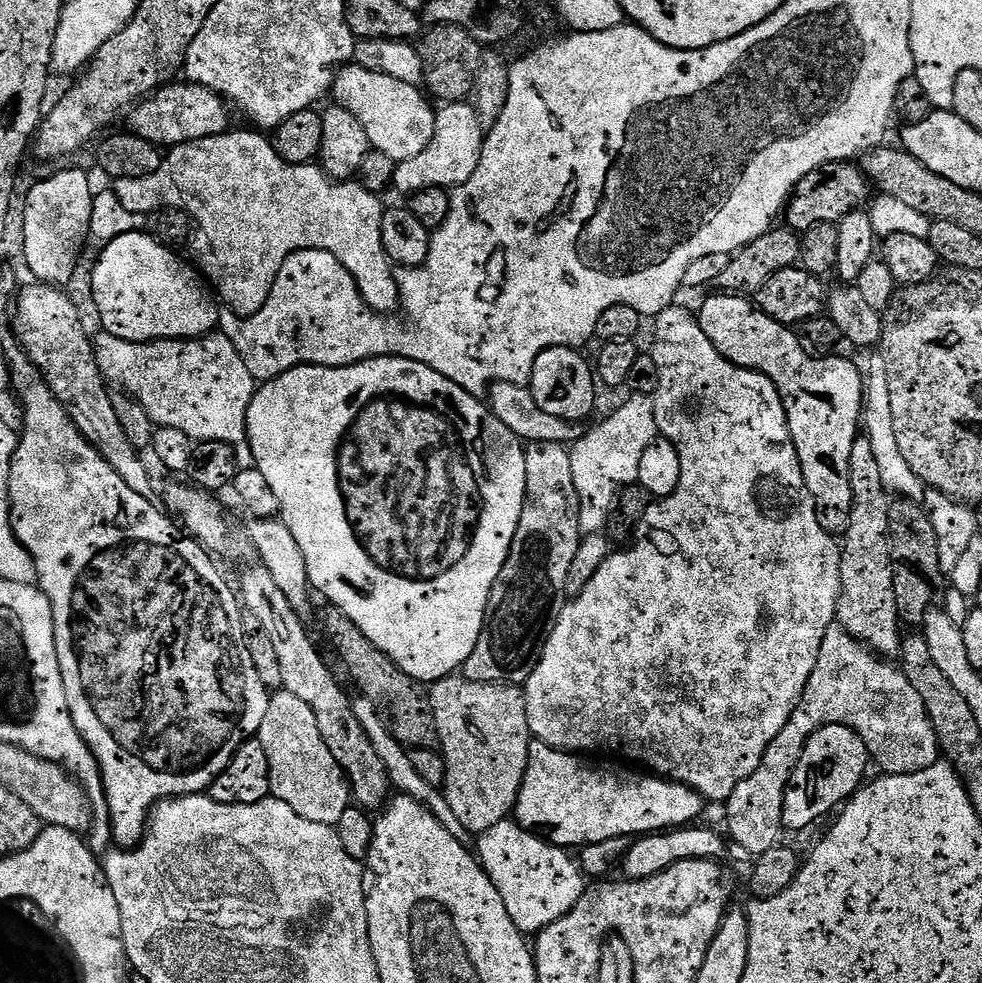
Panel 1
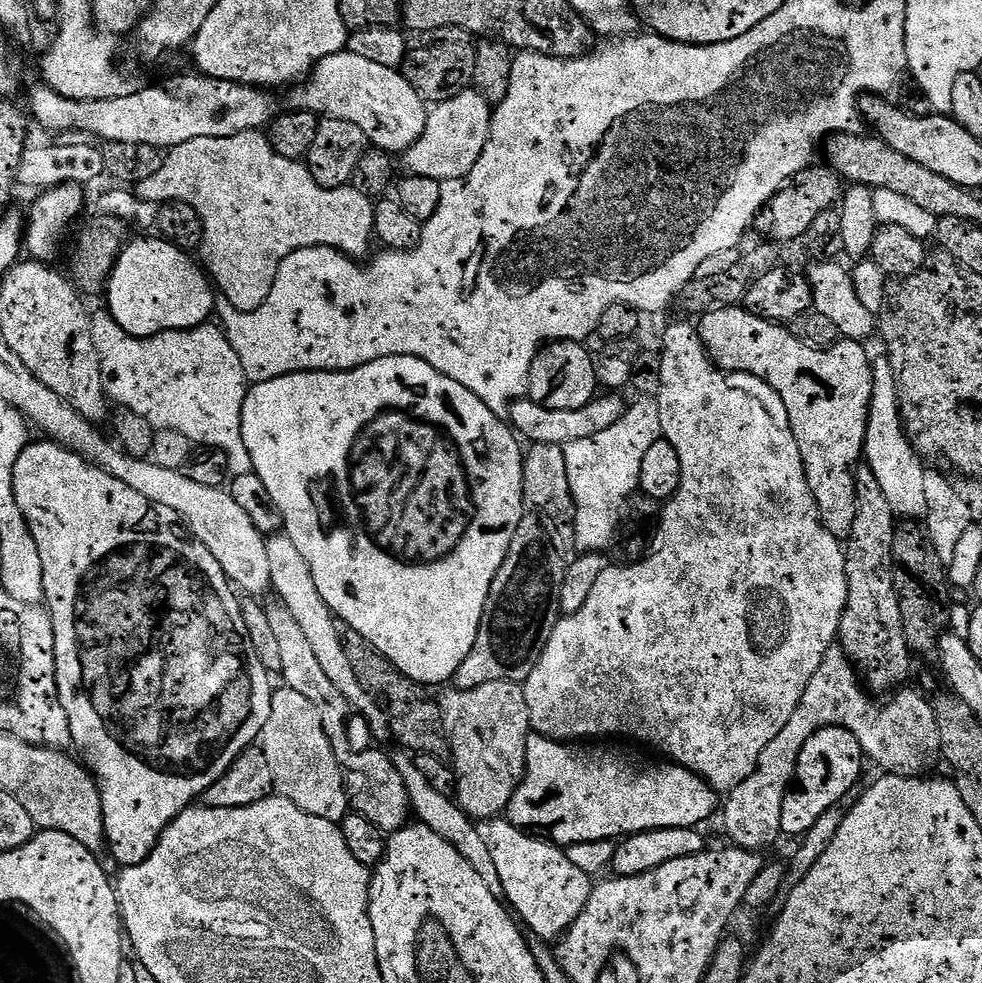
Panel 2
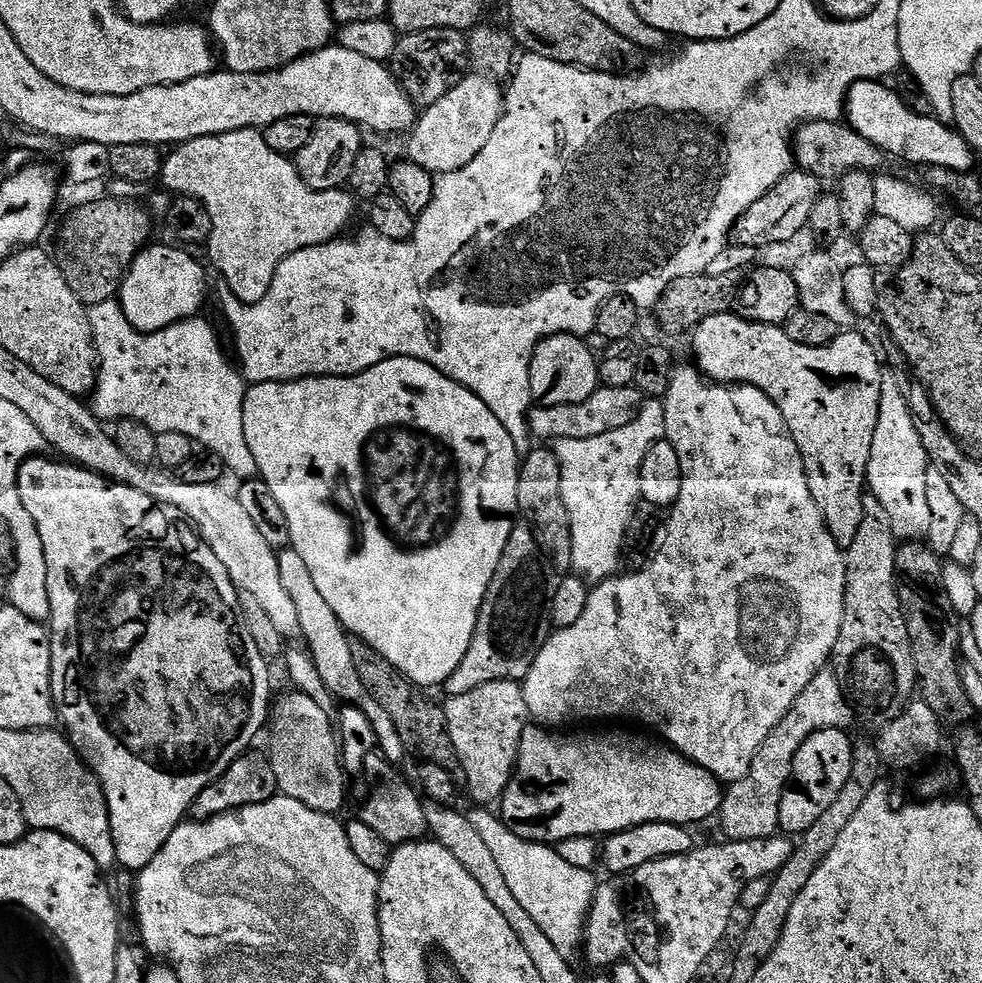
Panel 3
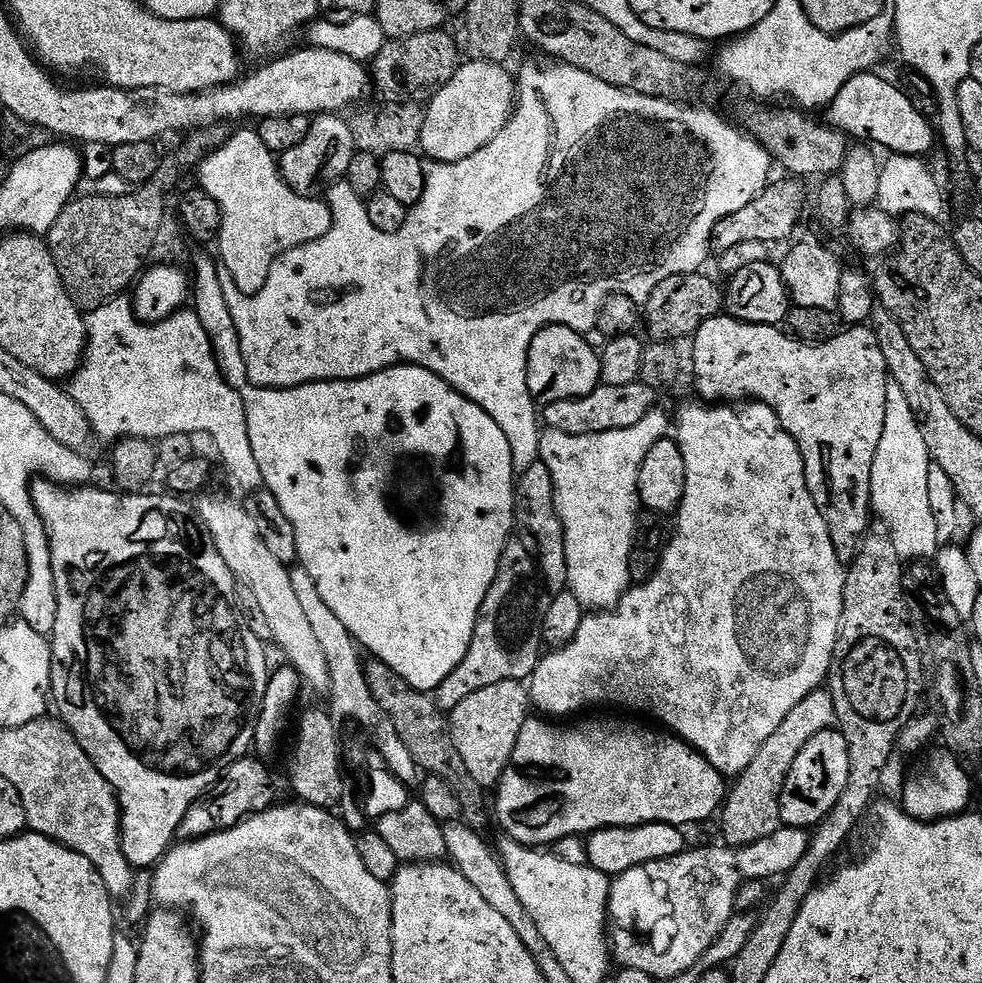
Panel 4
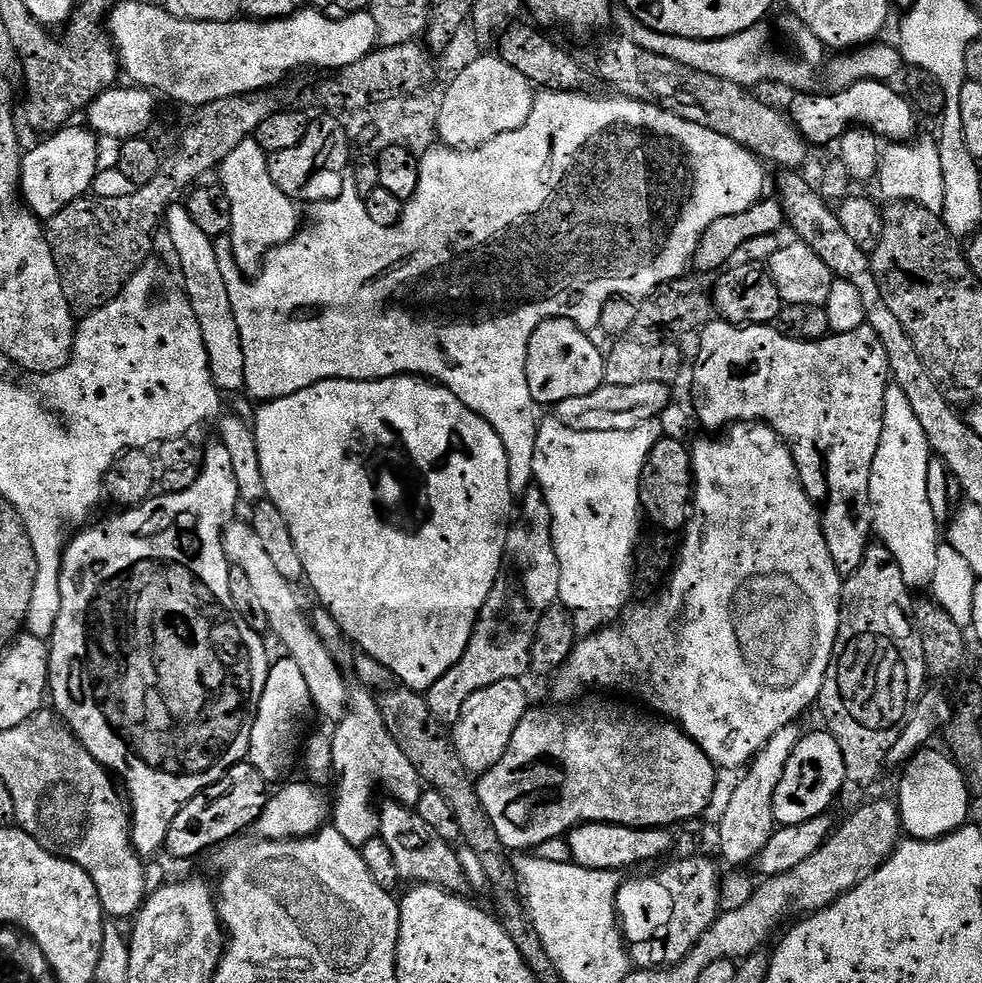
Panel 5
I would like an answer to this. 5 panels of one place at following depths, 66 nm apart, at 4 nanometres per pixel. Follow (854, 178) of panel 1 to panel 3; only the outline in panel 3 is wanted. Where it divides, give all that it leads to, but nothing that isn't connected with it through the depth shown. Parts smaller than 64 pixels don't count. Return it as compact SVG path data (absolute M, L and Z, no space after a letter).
M793 170L783 176L769 192L762 194L732 228L731 239L747 248L763 250L771 244L788 244L808 227L810 210L822 195L822 181L809 172Z

